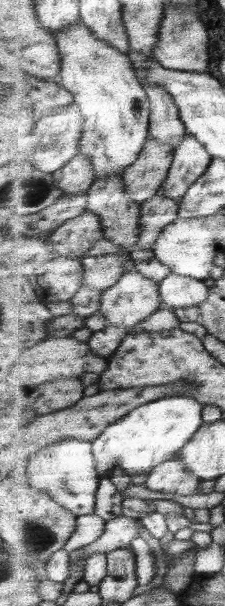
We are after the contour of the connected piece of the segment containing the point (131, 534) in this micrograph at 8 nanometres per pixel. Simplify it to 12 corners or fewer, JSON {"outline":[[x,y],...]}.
{"outline":[[134,518],[107,521],[95,543],[71,551],[72,574],[83,558],[111,553],[141,537]]}

